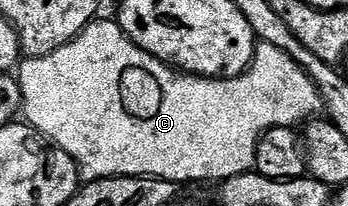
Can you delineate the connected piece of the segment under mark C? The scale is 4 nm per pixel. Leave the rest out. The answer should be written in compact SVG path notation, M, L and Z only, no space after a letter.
M104 19L93 20L92 23L84 27L82 34L78 34L78 38L74 38L66 46L45 56L25 59L18 68L23 119L32 127L37 128L46 139L62 150L66 150L66 154L70 154L70 158L76 160L78 170L85 181L105 180L115 176L153 176L159 180L171 180L177 186L192 184L195 180L223 182L255 169L256 149L260 147L260 138L265 132L272 128L296 128L313 119L321 111L320 91L314 86L312 79L304 73L303 66L294 62L294 58L290 58L290 54L278 50L278 46L270 46L263 42L257 43L256 53L252 55L252 65L242 75L229 80L208 80L204 76L189 76L179 70L173 71L158 58L143 52L120 29L120 25L115 19Z

